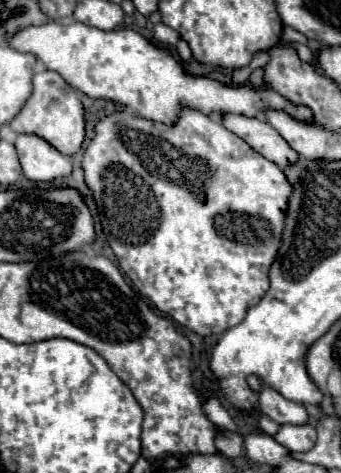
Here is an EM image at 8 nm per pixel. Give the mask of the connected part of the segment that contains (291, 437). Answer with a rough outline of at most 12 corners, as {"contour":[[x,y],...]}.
{"contour":[[285,424],[275,440],[291,452],[307,452],[315,446],[317,430]]}

